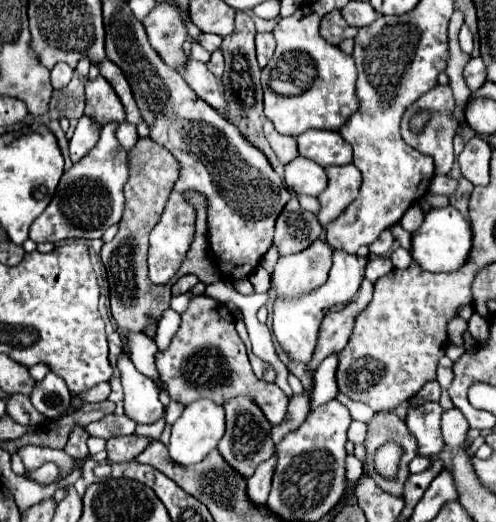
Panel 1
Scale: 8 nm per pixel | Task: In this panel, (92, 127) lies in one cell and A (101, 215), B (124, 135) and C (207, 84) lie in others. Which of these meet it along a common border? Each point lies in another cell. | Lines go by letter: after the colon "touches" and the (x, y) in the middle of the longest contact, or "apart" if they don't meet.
A: touches (93, 147)
B: apart
C: apart

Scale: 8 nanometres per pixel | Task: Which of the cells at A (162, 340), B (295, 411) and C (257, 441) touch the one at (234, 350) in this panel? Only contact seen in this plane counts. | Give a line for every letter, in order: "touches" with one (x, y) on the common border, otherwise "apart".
A: touches (173, 335)
B: touches (285, 413)
C: touches (255, 404)

